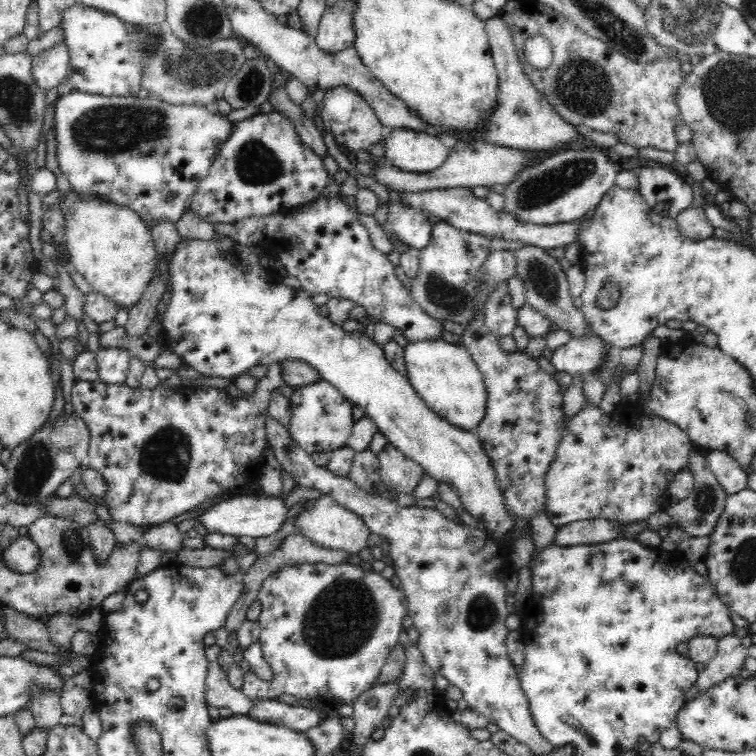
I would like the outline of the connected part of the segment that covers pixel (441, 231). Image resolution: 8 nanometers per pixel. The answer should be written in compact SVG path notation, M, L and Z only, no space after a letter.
M433 222L428 244L419 250L419 272L415 279L411 280L412 291L411 298L419 304L419 307L429 314L432 318L441 320L450 320L456 324L468 325L475 319L477 310L475 308L482 304L482 291L485 278L481 268L486 262L492 249L492 236L484 236L475 232L466 232L460 230L447 222Z

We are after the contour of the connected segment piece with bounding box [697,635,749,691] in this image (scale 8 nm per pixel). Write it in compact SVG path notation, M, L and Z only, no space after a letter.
M736 635L718 639L714 656L705 663L704 670L697 676L699 690L708 690L725 678L737 674L744 664L744 659L749 656L748 650Z

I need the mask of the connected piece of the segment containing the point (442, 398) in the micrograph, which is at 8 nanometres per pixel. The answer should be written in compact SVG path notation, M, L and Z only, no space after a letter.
M436 340L408 341L403 348L406 378L432 412L450 424L472 431L486 410L486 387L482 373L463 343Z

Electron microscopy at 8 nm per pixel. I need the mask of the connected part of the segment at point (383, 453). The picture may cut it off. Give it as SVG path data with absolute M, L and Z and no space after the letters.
M390 443L380 450L377 457L383 489L392 496L400 492L411 494L424 473L422 467Z

